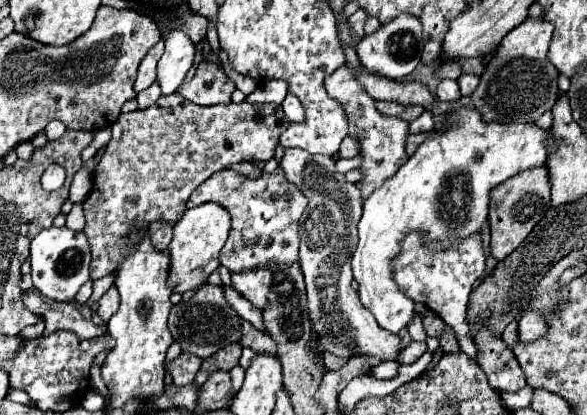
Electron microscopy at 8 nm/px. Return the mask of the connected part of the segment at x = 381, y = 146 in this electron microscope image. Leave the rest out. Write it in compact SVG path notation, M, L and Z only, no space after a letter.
M346 64L328 76L324 86L326 86L326 92L344 106L348 122L350 122L348 134L360 138L360 144L362 144L360 154L364 156L360 172L364 174L364 178L362 178L362 182L358 182L358 188L362 190L362 198L368 198L376 188L380 188L384 184L386 178L394 176L398 172L398 168L408 160L408 154L406 154L408 122L404 122L400 118L392 118L392 116L382 116L376 110L376 102L372 98L368 98L368 94L364 94L364 86L360 86L360 82L356 82L356 76L352 74L352 70Z

